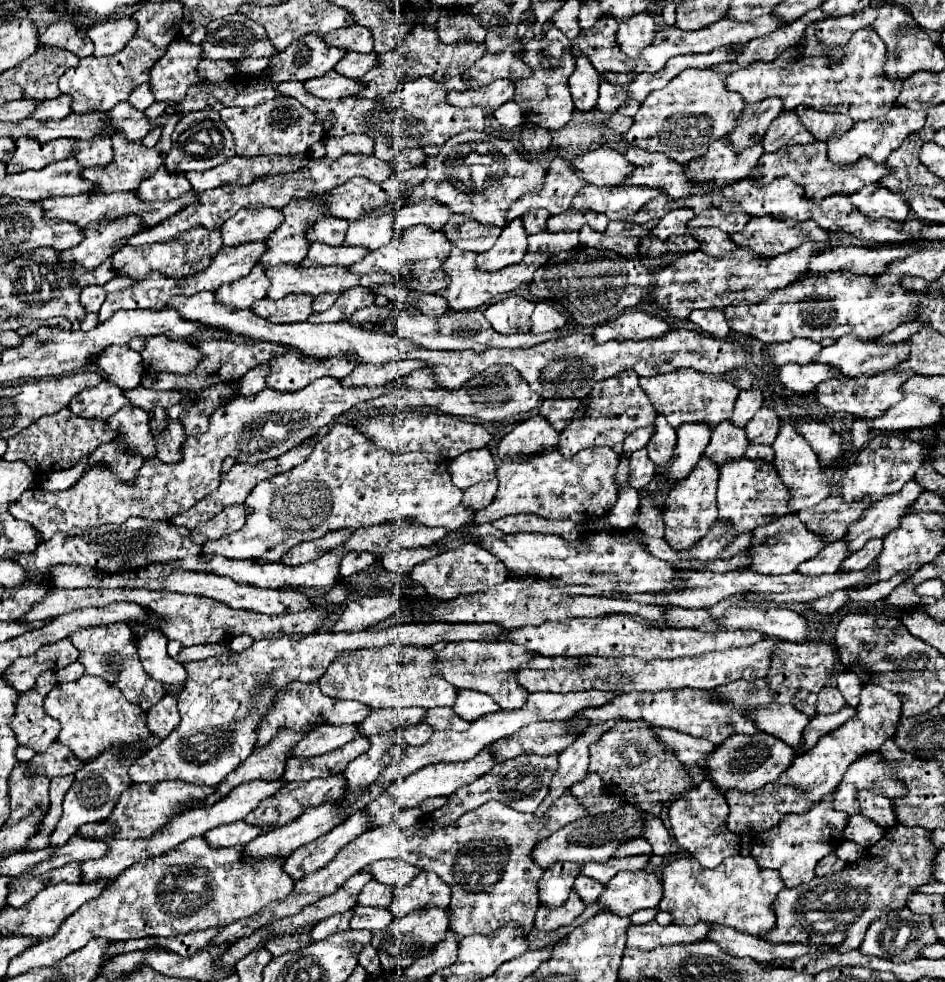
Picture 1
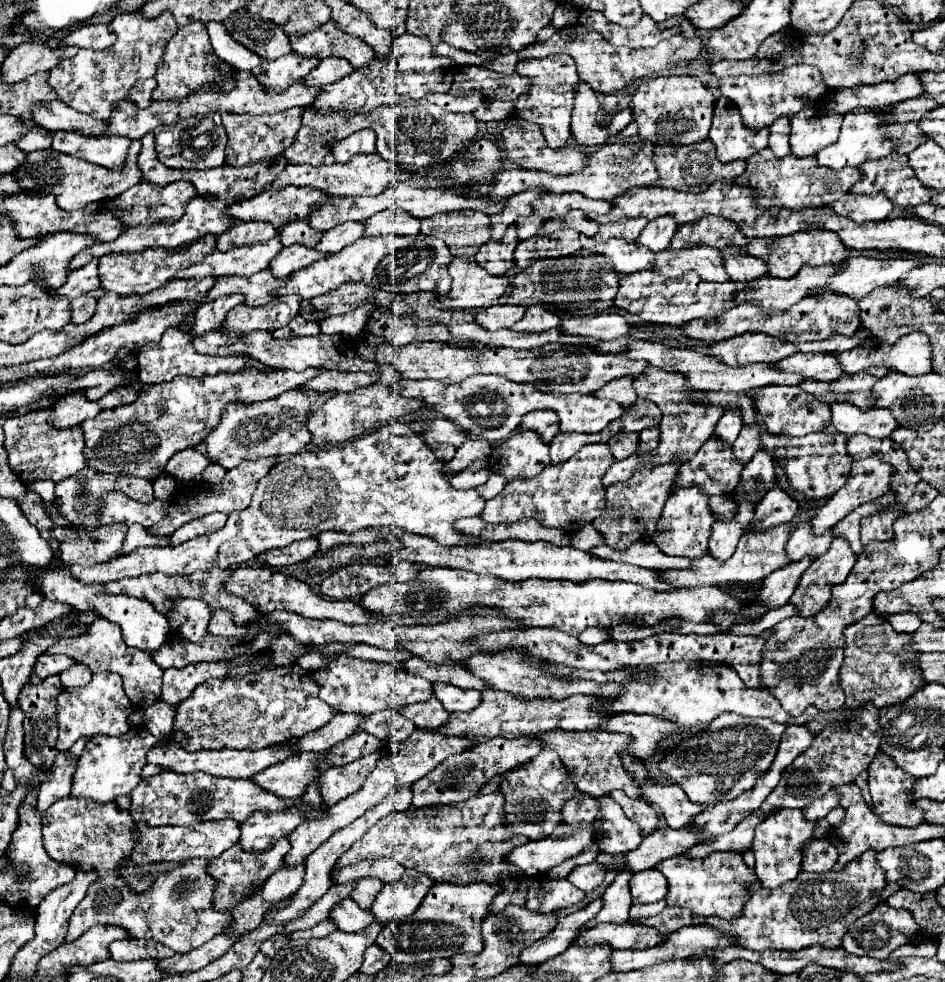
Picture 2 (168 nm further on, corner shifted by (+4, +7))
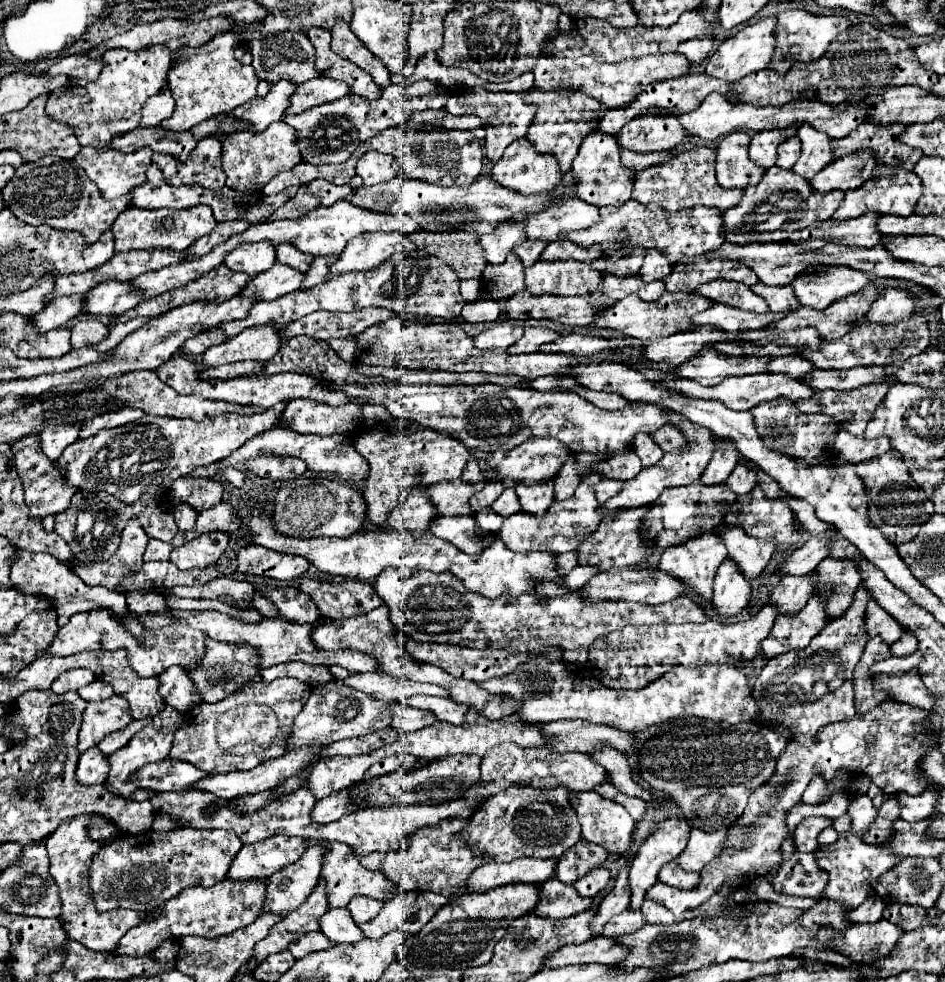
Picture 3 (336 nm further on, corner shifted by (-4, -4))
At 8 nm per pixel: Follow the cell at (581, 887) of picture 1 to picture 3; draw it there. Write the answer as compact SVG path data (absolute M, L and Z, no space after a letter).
M597 866L597 868L591 868L585 876L577 878L573 886L581 896L595 898L607 886L607 882L609 882L609 870L603 866Z

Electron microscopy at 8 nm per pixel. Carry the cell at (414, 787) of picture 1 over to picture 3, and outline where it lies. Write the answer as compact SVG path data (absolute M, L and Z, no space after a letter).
M319 880L317 888L307 898L307 902L303 906L299 906L295 912L291 912L291 916L279 920L271 928L269 936L263 938L263 942L255 944L251 958L257 964L261 964L267 956L285 950L287 944L291 944L293 940L297 940L299 936L305 936L309 932L319 930L319 918L327 910L329 910L327 908L327 894L323 892L323 880Z

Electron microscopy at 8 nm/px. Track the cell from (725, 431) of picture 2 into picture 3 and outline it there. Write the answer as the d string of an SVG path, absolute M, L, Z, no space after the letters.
M723 440L723 444L715 450L715 456L711 458L711 464L707 464L703 476L699 478L699 482L705 486L713 486L713 484L721 484L723 480L727 480L727 476L737 466L735 464L737 454L739 452L735 444L731 444L731 440Z

